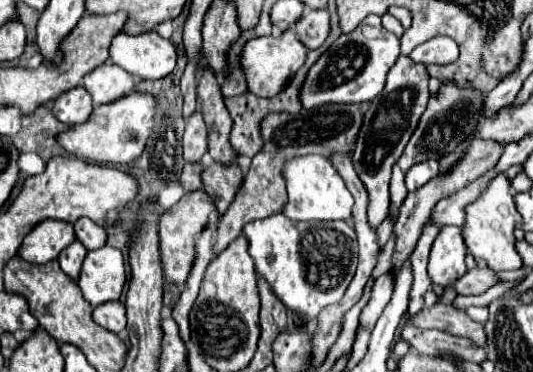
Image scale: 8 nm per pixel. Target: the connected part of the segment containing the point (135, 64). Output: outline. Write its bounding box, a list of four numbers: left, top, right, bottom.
[111,33,177,79]

